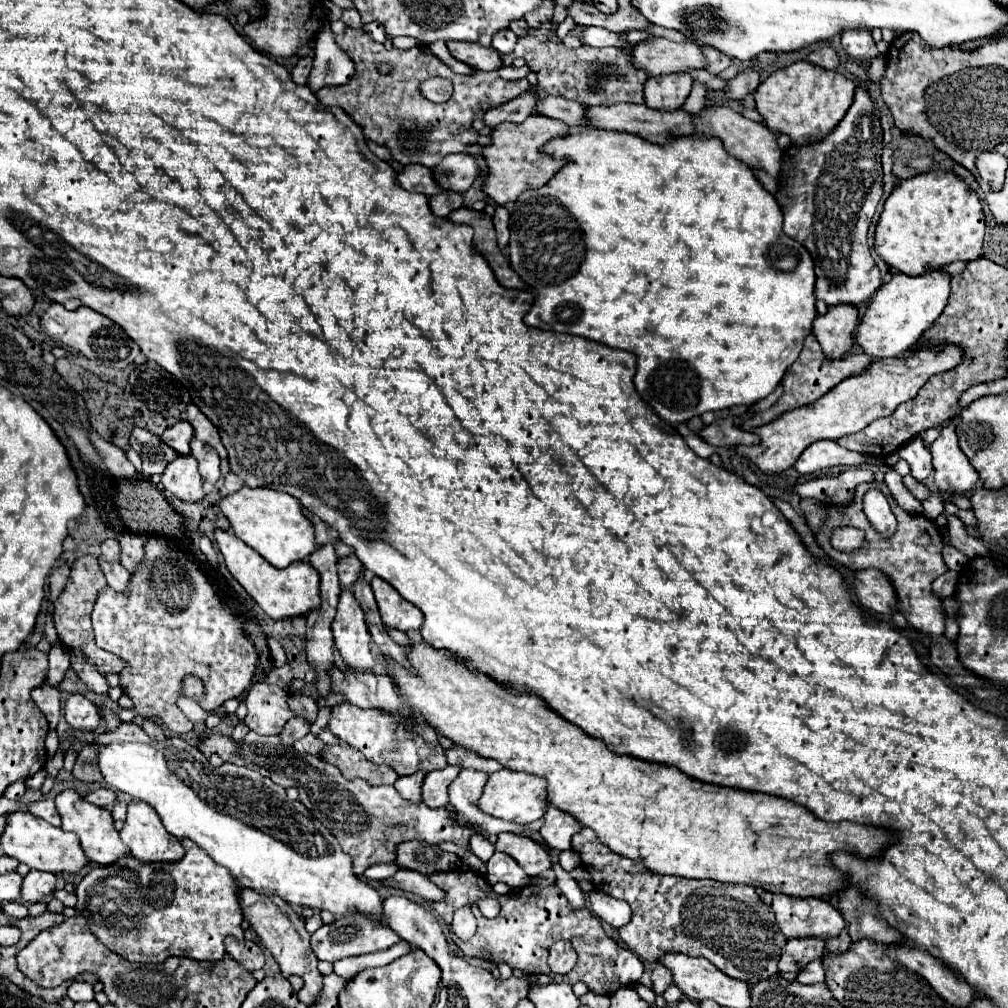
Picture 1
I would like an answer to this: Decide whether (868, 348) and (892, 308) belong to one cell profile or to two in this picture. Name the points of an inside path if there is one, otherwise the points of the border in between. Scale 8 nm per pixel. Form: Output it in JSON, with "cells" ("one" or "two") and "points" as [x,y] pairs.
{"cells":"one","points":[[884,329]]}

